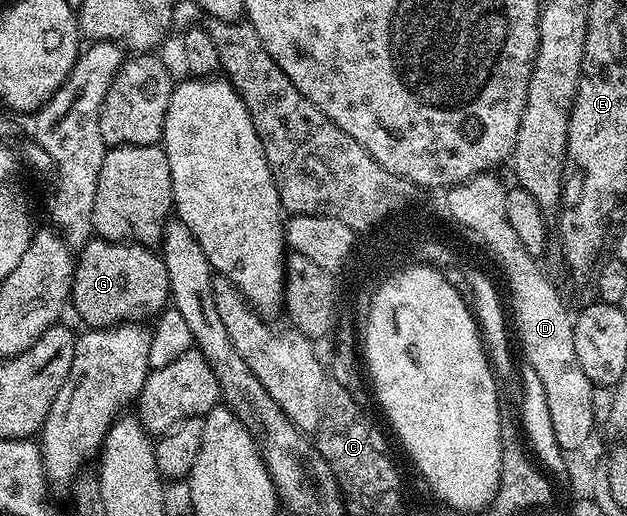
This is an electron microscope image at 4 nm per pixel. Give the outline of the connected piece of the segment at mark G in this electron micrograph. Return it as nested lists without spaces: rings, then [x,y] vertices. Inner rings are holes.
[[[99,237],[89,239],[79,248],[74,259],[70,307],[76,310],[85,328],[148,321],[159,315],[169,303],[170,277],[166,277],[164,259],[153,248]]]

